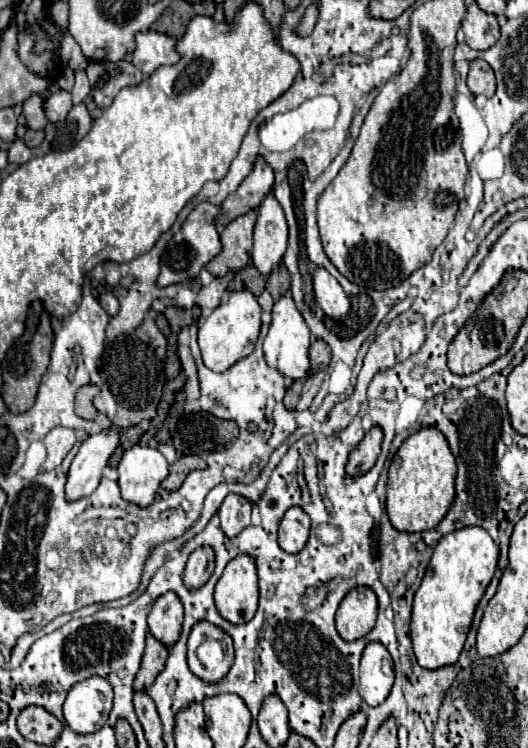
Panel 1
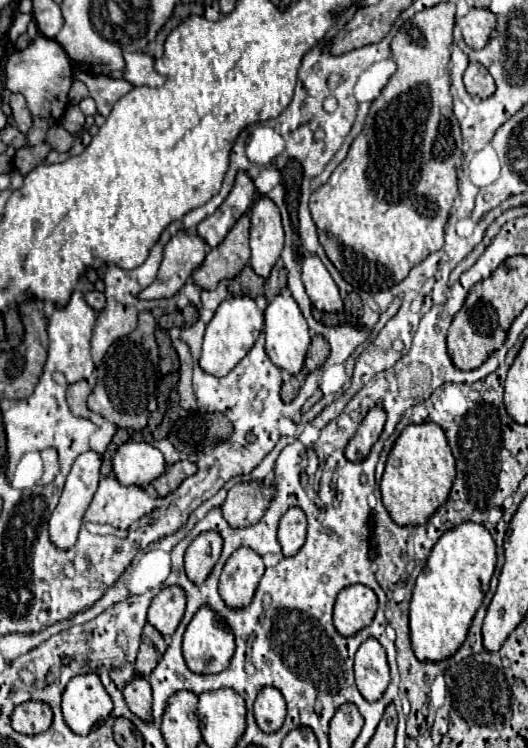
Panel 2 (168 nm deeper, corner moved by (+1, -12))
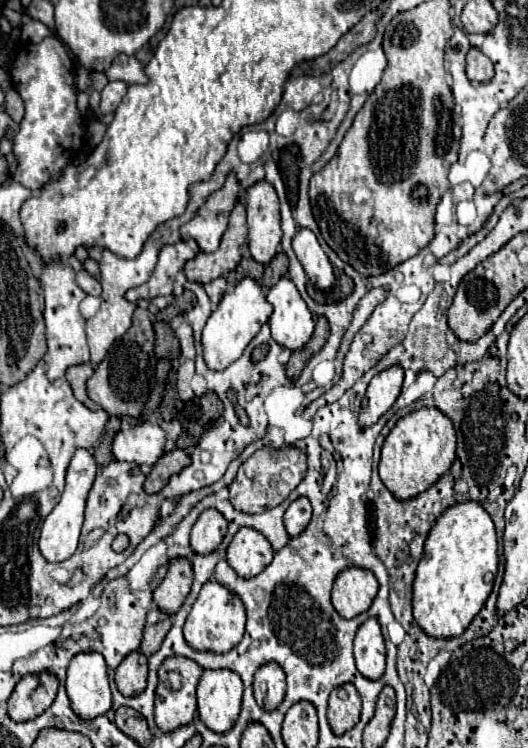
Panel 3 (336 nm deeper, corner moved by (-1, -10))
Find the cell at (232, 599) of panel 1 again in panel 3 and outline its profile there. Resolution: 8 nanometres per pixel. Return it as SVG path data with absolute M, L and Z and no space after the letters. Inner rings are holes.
M241 528L227 548L227 562L239 578L257 576L273 560L273 550L257 530Z

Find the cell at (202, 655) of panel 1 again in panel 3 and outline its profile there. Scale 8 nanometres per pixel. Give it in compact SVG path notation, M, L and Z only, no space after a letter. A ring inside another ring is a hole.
M215 580L203 584L199 598L195 600L191 614L183 628L183 636L185 636L187 644L197 652L225 654L241 642L243 634L245 634L245 608L241 606L241 600L237 596L229 594L229 590L225 590Z

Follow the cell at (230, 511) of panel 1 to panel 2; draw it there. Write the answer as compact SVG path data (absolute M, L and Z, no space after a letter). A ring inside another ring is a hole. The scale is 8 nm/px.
M257 480L239 482L227 492L227 500L223 502L221 510L225 520L233 528L245 528L257 524L265 510L269 508L271 500L275 498L275 486L263 484Z

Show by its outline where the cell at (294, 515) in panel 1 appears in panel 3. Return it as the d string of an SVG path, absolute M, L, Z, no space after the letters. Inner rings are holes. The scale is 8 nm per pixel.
M297 498L285 512L285 530L289 538L297 538L311 520L311 504L307 498Z

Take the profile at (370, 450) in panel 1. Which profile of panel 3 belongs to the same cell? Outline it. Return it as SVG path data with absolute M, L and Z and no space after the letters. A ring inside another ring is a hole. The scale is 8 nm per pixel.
M391 366L389 370L377 374L371 380L359 414L359 426L363 430L373 426L395 404L401 392L401 382L403 382L403 374L399 366Z

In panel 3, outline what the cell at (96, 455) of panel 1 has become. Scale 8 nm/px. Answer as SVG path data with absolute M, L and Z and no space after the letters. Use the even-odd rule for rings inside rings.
M83 448L77 450L71 464L69 464L69 470L67 470L67 484L65 484L65 490L61 494L61 500L57 502L53 512L45 518L43 528L41 528L39 548L41 548L41 554L49 562L61 562L77 550L77 542L79 542L79 534L81 534L81 526L83 526L85 500L87 500L87 494L95 482L95 476L97 476L97 464L95 464L93 454L89 450L83 450Z

